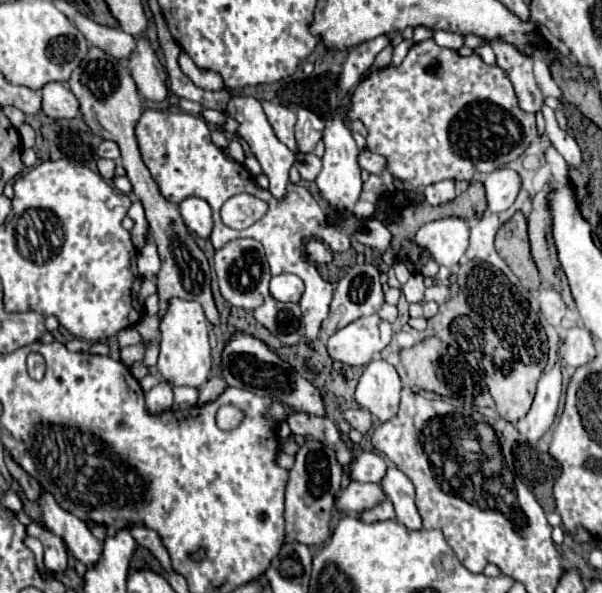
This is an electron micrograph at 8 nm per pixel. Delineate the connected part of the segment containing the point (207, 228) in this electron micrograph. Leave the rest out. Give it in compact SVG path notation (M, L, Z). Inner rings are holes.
M189 196L179 204L179 210L181 210L181 216L183 216L185 224L189 226L189 230L199 234L201 238L207 238L211 234L211 228L213 228L211 208L203 198Z

